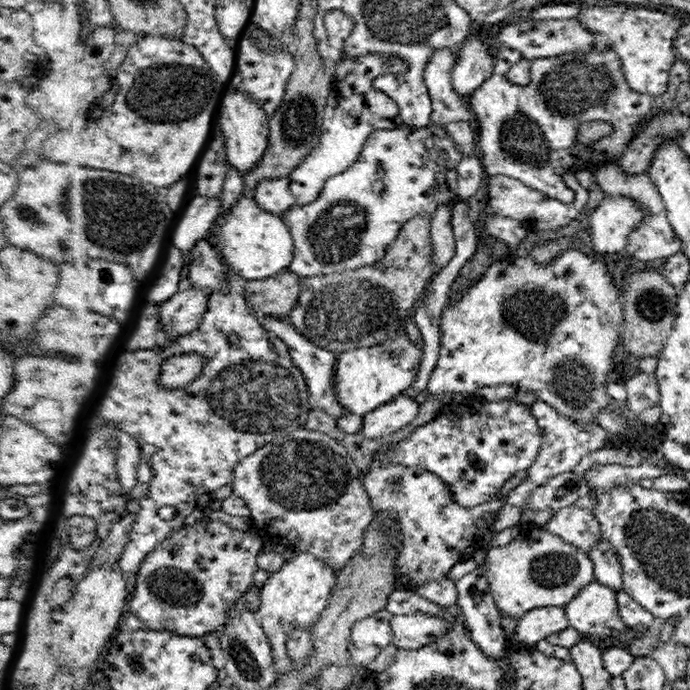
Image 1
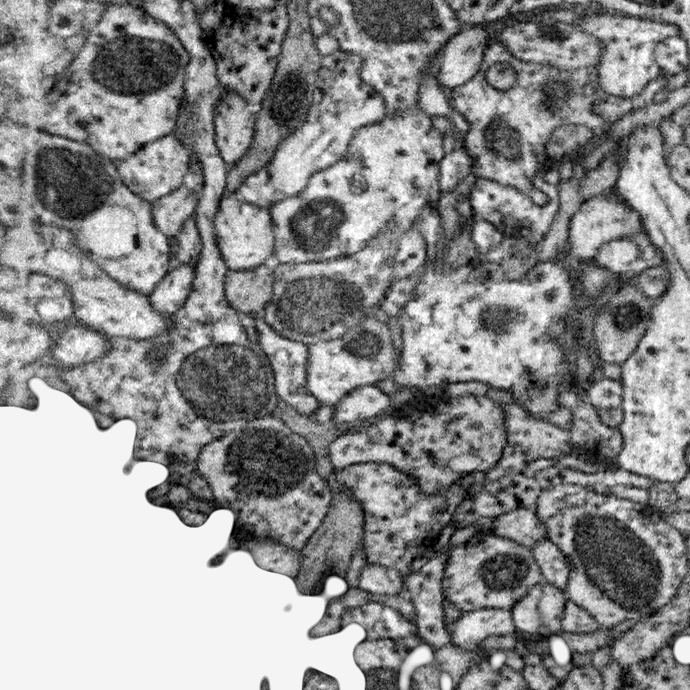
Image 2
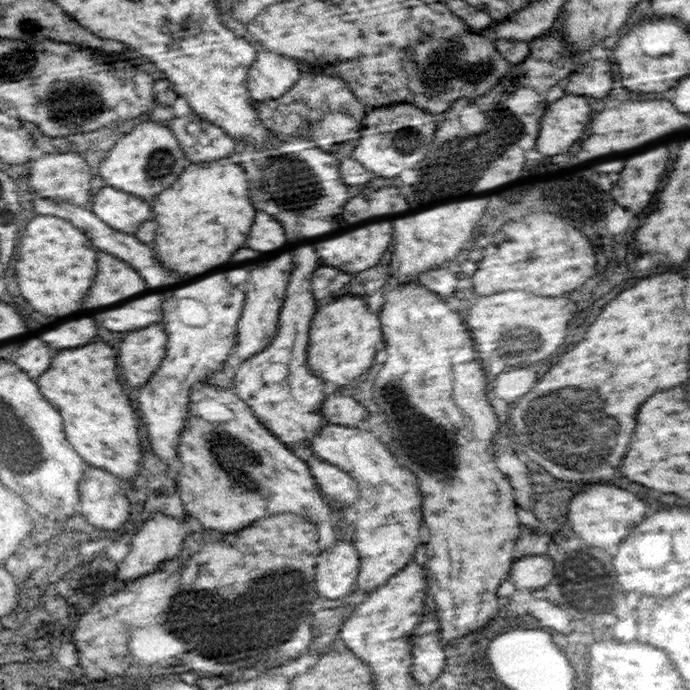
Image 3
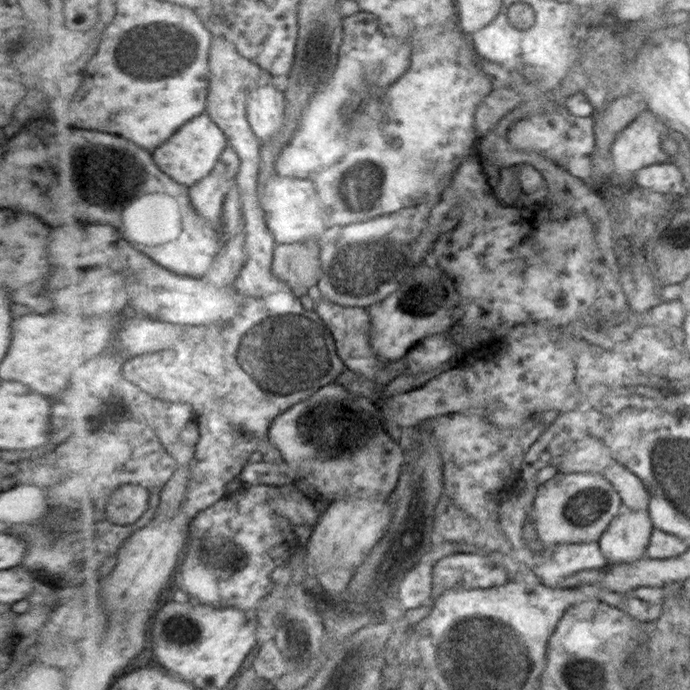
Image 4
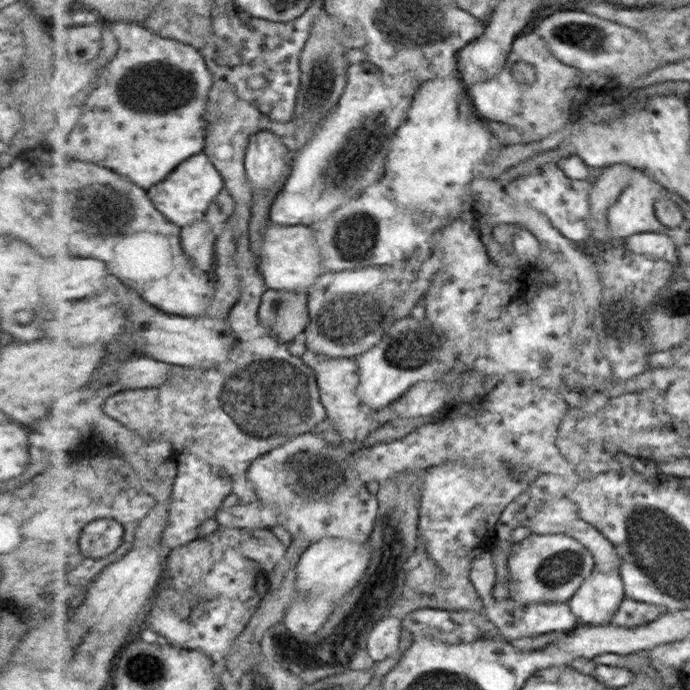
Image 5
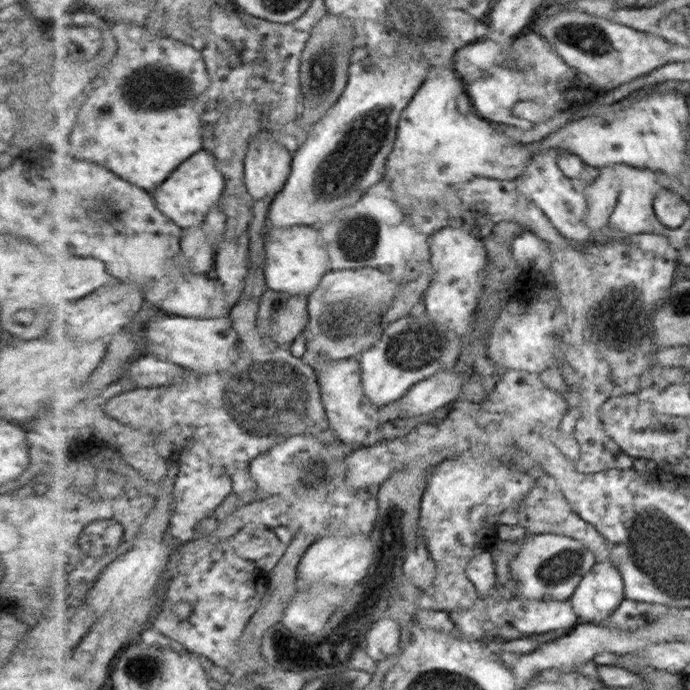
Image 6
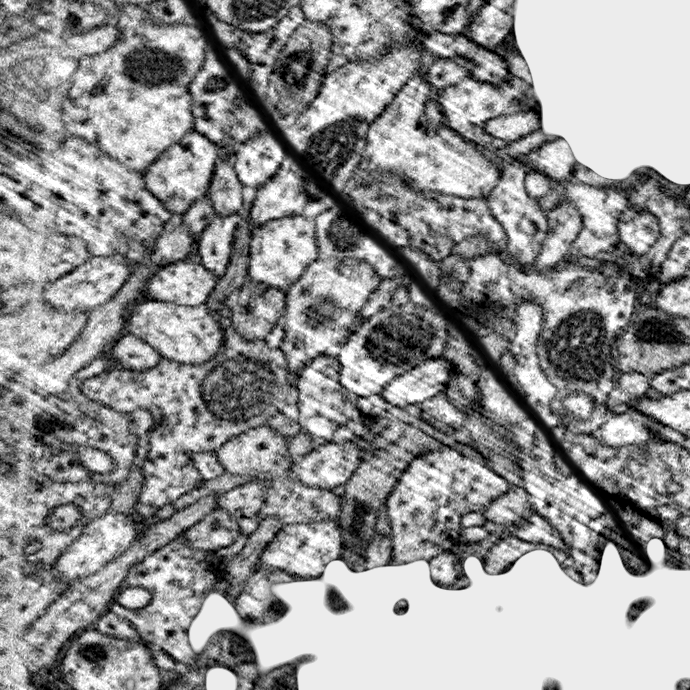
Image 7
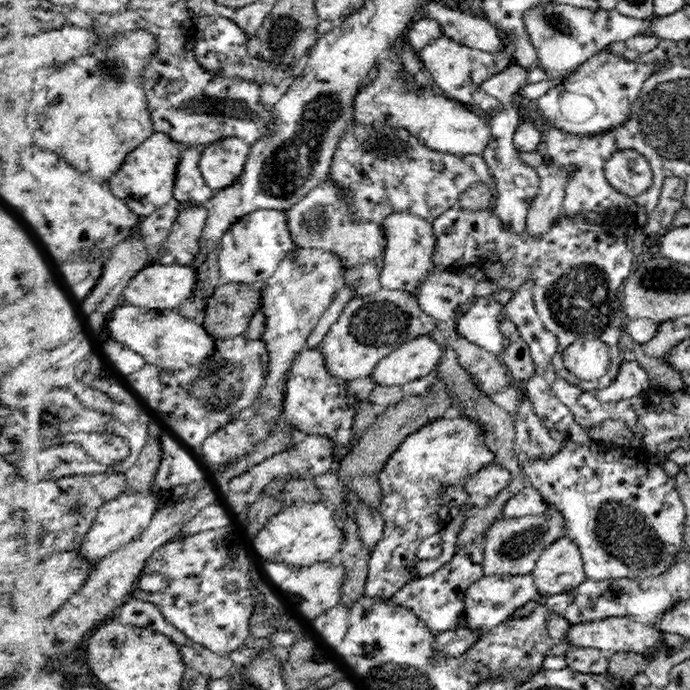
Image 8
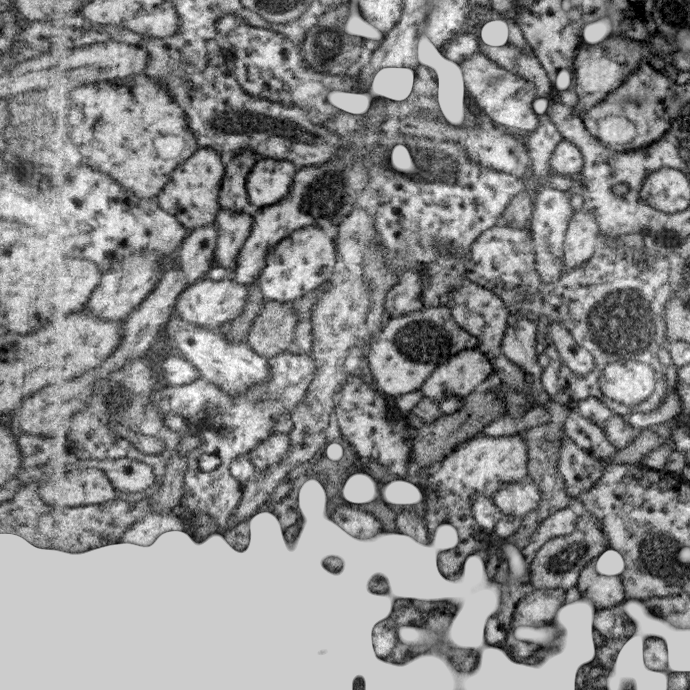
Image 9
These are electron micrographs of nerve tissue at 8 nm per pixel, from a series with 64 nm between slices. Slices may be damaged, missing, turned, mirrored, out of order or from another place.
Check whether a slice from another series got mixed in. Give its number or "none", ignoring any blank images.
3

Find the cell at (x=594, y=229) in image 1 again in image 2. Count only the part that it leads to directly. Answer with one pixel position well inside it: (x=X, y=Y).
(x=605, y=218)

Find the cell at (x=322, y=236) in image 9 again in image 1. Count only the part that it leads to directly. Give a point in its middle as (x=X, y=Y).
(x=258, y=244)

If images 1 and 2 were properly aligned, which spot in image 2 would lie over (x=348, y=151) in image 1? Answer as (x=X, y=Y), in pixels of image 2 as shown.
(x=331, y=144)

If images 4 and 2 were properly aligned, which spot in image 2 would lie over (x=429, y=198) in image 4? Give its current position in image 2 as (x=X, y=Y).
(x=386, y=245)

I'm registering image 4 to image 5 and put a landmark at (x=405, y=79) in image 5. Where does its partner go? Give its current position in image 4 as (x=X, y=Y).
(x=403, y=26)

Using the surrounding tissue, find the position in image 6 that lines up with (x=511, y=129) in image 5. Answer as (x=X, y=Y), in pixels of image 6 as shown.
(x=511, y=129)

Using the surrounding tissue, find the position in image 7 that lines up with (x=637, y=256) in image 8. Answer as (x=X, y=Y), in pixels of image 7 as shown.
(x=639, y=307)

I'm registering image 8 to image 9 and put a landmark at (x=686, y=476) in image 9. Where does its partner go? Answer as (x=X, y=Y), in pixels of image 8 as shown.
(x=649, y=452)

